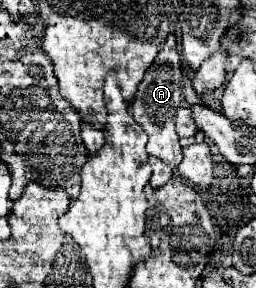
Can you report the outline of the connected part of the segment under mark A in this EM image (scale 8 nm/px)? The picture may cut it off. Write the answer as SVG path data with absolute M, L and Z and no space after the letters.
M170 34L168 40L164 42L164 48L160 50L160 54L152 62L152 66L146 70L144 80L138 84L136 96L130 102L132 118L136 118L136 122L140 122L140 126L144 126L144 130L148 134L146 152L164 160L170 166L178 166L182 160L182 148L178 144L178 134L174 130L174 116L176 116L176 110L182 106L182 100L184 100L182 64L180 64L180 54L176 48L176 38L174 38L174 34Z

